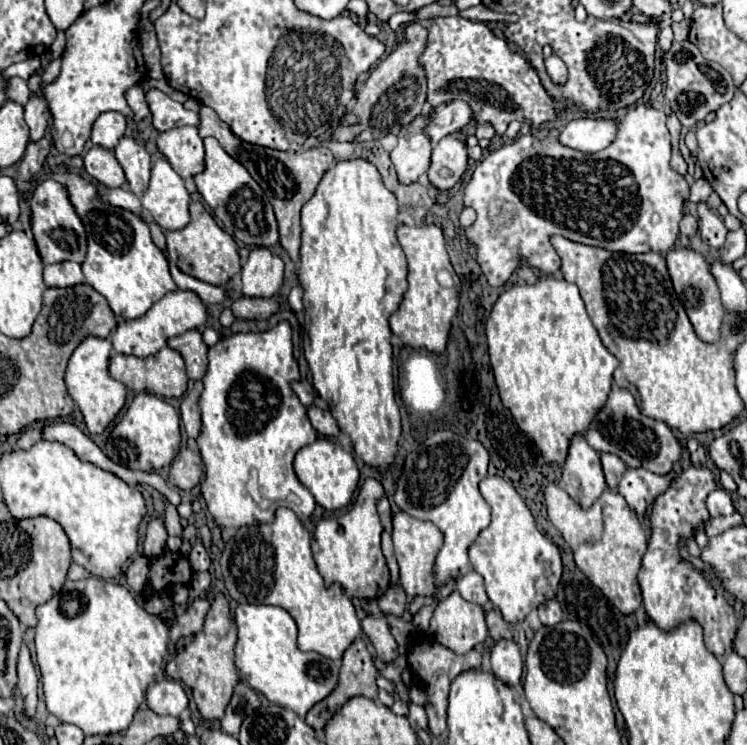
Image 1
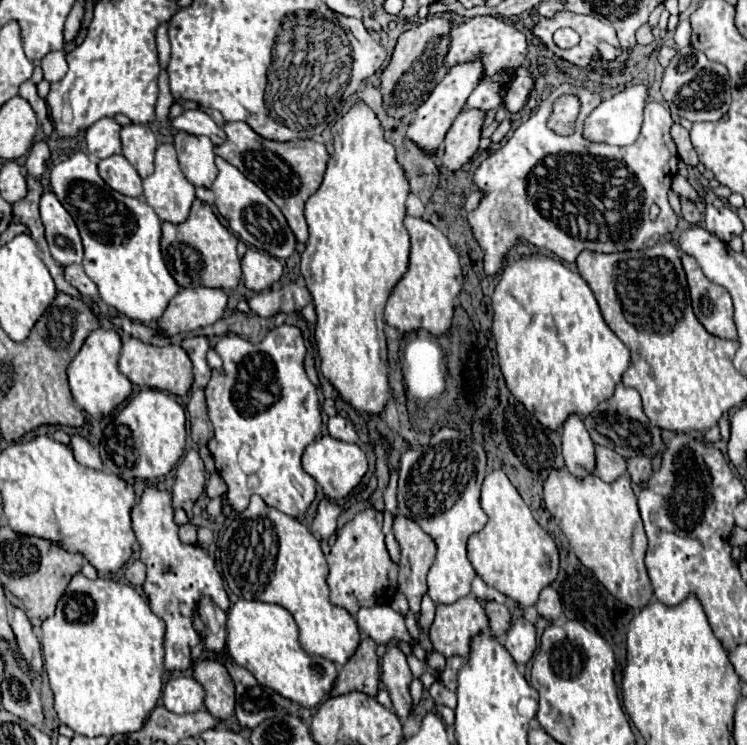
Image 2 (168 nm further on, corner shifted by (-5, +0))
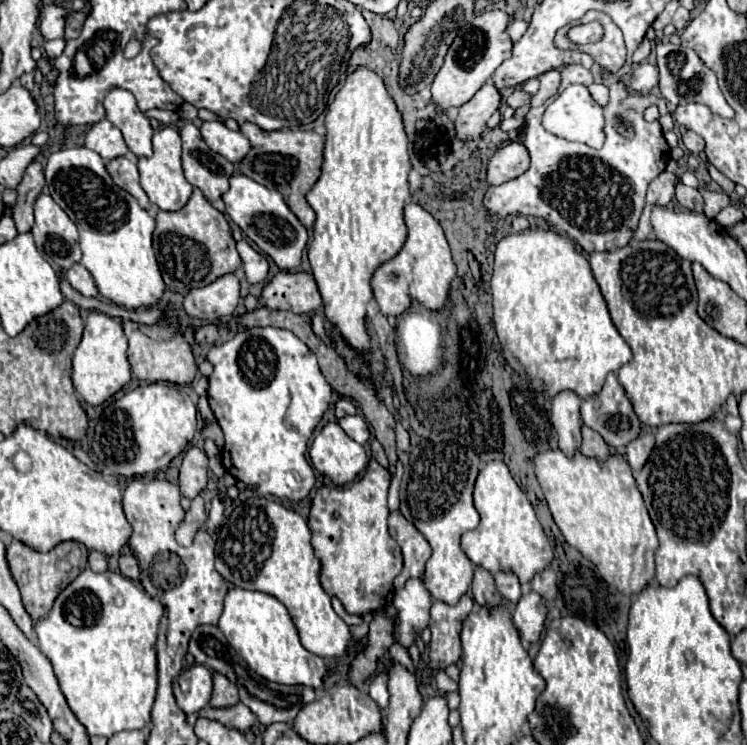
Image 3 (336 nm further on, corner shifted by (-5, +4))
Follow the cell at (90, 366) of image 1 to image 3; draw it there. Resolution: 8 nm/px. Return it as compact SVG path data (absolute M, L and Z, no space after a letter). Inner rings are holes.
M90 312L84 324L84 336L72 358L72 382L76 392L92 406L102 404L106 398L114 396L122 386L130 382L130 364L126 360L128 340L118 318L110 318L102 312Z

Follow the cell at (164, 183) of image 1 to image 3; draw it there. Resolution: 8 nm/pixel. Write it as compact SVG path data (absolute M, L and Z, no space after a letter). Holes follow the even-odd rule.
M164 126L160 130L154 132L152 136L152 146L154 146L154 154L148 158L138 158L138 172L140 172L140 184L144 188L144 192L148 194L148 198L160 206L162 210L180 210L184 208L186 200L192 194L192 184L184 178L182 174L182 164L180 164L180 154L182 154L182 140L176 128L172 126Z

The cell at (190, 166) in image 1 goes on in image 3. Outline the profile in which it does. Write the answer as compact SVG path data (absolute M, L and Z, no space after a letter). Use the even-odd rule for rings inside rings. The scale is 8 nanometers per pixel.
M188 122L180 130L182 136L182 166L186 180L200 188L208 202L222 198L228 190L228 180L234 176L236 166L224 156L212 152L200 136L200 130Z

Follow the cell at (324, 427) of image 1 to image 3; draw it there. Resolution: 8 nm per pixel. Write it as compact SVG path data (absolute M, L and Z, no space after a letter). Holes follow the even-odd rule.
M356 414L356 416L344 416L344 418L338 420L338 422L340 422L342 430L344 430L352 440L356 440L358 444L366 444L366 442L368 442L368 438L370 438L370 428L368 428L366 420L364 420L360 414Z

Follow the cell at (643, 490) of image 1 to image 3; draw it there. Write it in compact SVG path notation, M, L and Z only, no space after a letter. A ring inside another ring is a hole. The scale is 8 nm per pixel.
M644 432L640 434L636 440L632 440L628 446L626 446L626 456L628 456L628 464L632 466L632 470L640 470L650 452L654 448L654 434L652 432Z

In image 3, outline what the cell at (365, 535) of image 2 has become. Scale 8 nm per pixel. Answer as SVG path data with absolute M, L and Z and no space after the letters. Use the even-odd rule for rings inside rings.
M370 460L360 480L344 486L324 485L312 500L308 524L312 532L312 548L322 562L320 570L322 588L330 596L338 596L346 612L354 616L366 616L370 612L388 606L394 596L392 582L402 570L402 552L398 548L398 542L388 534L388 512L390 512L386 504L388 488L390 488L390 472L382 468L376 460Z

